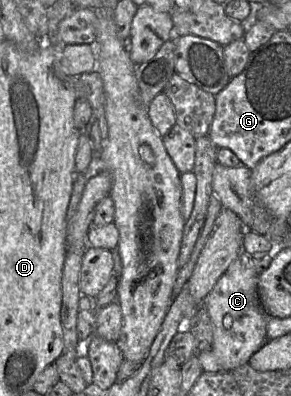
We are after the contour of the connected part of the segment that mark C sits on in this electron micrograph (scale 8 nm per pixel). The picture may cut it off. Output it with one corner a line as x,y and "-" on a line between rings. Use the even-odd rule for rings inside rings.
242,252
226,269
214,284
203,300
212,322
212,345
209,350
198,351
197,356
203,372
228,372
236,367
248,363
250,357
259,350
267,341
266,324
268,316
265,313
258,294
258,275
252,261
251,255

